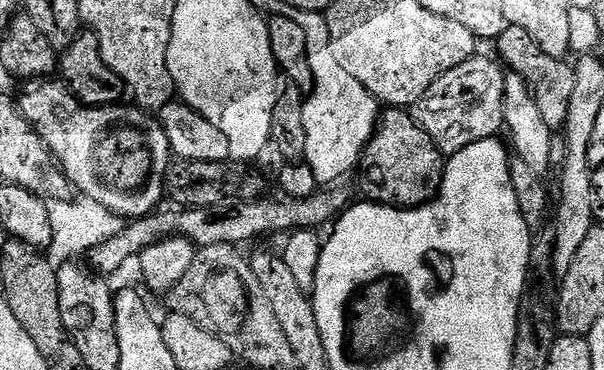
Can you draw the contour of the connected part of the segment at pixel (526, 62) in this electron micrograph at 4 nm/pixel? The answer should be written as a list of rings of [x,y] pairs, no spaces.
[[[508,25],[500,33],[500,37],[495,39],[494,46],[500,49],[499,57],[503,63],[527,82],[538,104],[538,112],[542,112],[542,120],[546,120],[546,124],[554,132],[564,128],[567,124],[567,114],[570,112],[570,98],[575,82],[573,63],[562,58],[546,56],[538,40],[534,40],[534,36],[526,32],[526,28],[517,26]]]

